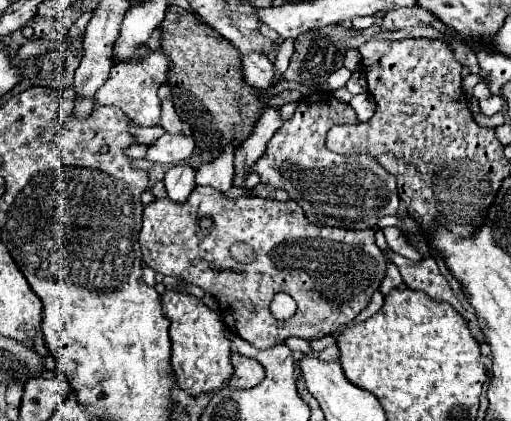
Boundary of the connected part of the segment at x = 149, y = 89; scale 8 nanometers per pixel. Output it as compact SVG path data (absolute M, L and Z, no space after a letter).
M159 50L151 52L143 60L117 62L111 70L111 78L101 86L101 90L97 90L95 104L97 106L113 104L121 108L137 126L143 126L143 128L155 126L159 124L159 116L161 116L161 100L157 96L157 90L165 84L167 68L169 68L169 60Z

